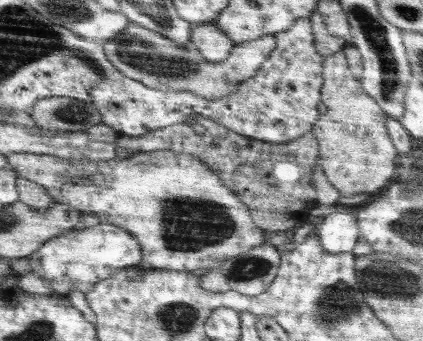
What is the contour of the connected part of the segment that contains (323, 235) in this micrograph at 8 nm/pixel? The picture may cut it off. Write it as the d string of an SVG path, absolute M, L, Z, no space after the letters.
M334 212L316 224L314 234L320 240L321 248L330 254L351 252L360 238L354 213Z

